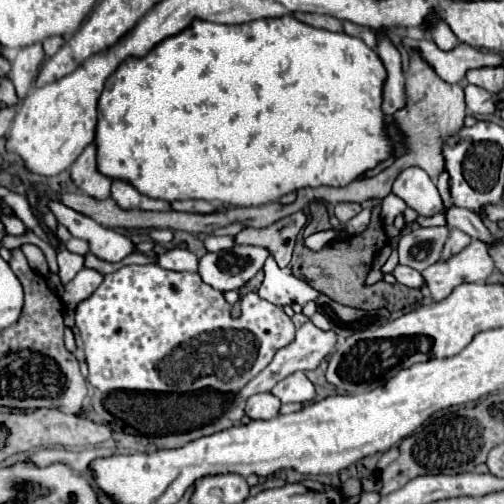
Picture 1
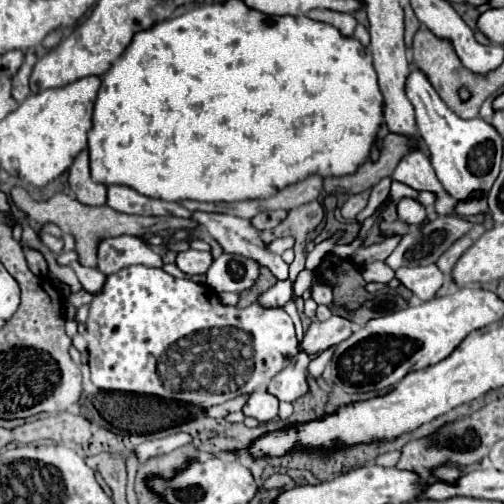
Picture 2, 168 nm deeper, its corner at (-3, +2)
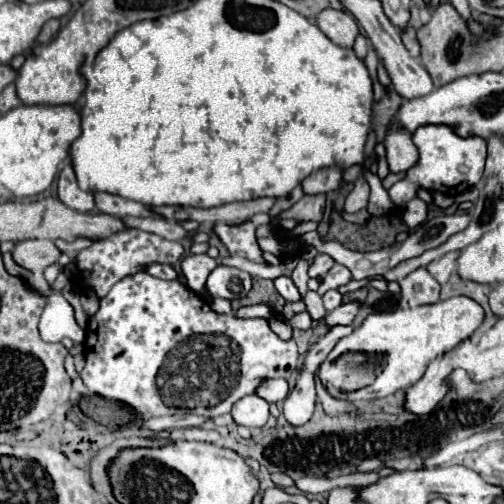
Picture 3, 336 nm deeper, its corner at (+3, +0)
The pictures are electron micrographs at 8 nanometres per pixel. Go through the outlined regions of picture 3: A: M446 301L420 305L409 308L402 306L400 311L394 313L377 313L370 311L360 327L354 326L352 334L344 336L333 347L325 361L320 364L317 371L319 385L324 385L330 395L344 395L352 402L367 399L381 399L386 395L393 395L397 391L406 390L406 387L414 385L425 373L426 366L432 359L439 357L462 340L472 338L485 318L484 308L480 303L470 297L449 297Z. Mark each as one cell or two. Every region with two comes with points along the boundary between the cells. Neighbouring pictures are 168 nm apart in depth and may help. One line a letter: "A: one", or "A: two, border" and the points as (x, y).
A: one

